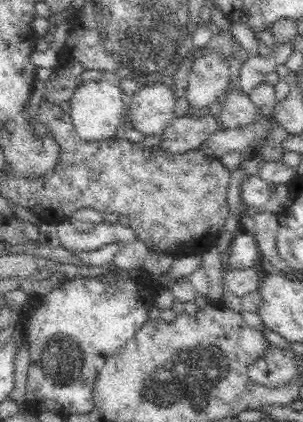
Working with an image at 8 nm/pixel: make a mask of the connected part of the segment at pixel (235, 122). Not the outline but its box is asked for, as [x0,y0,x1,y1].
[216,83,258,129]

